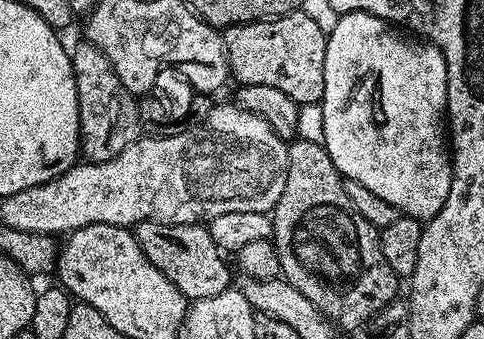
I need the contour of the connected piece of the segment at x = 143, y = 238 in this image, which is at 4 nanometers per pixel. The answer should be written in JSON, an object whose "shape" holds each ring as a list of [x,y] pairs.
{"shape":[[[142,221],[132,229],[144,255],[191,302],[220,295],[231,288],[230,269],[226,266],[223,250],[218,248],[205,224],[169,225]]]}

